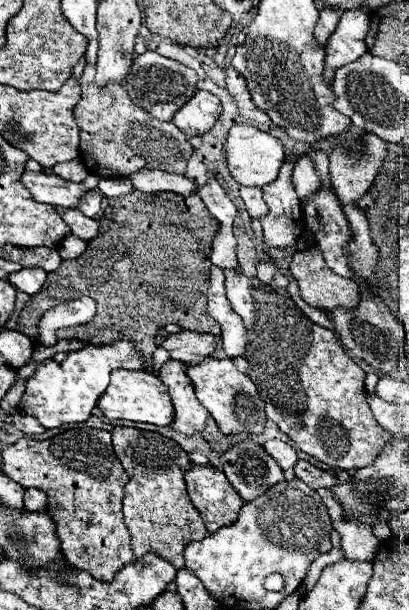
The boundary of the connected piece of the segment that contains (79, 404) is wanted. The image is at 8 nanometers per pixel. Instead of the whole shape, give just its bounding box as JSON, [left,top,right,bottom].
[19,339,143,429]

